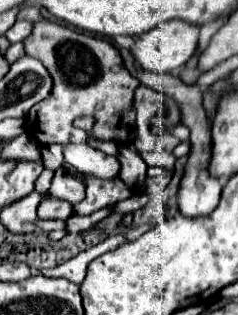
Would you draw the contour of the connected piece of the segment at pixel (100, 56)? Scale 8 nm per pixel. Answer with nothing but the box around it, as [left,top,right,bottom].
[24,21,140,147]

